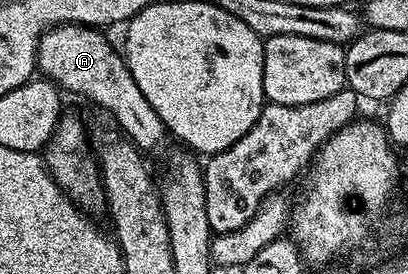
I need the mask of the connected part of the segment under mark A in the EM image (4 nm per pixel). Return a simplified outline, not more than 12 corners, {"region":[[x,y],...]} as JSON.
{"region":[[56,25],[37,69],[150,154],[169,141],[106,32]]}

